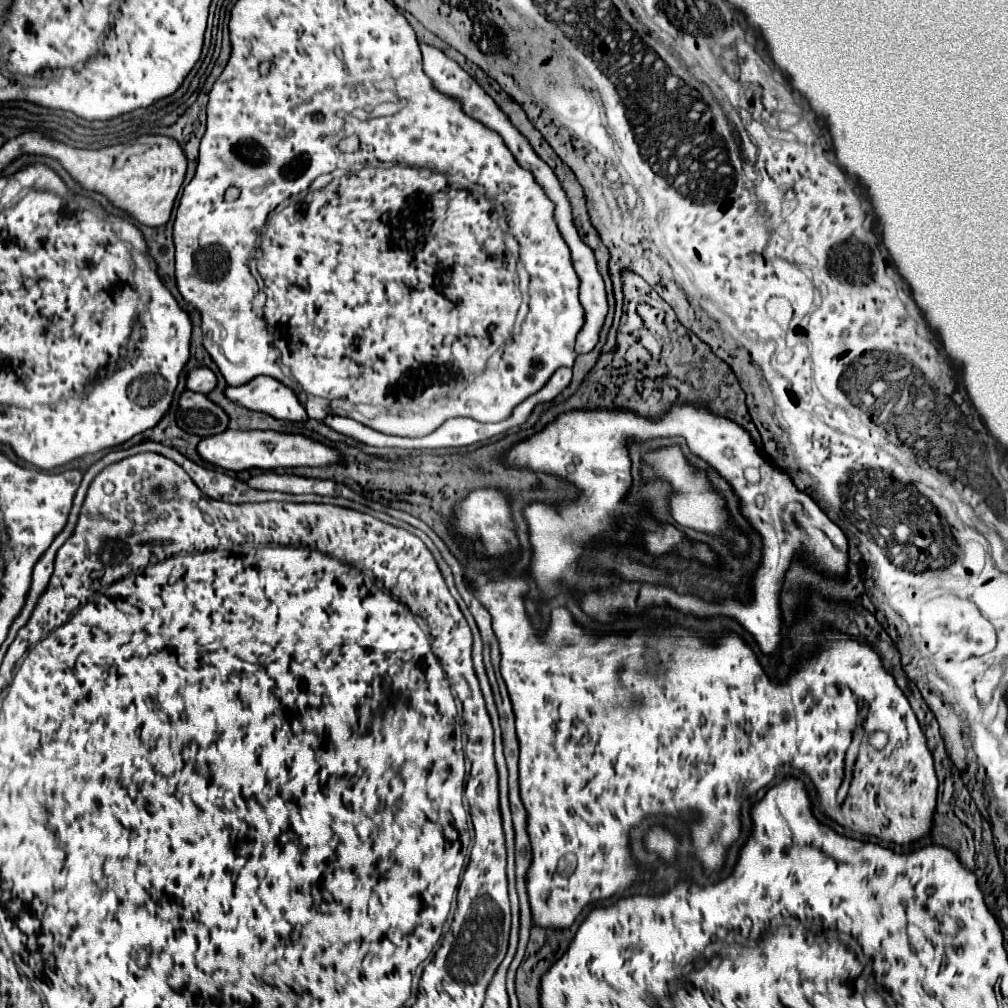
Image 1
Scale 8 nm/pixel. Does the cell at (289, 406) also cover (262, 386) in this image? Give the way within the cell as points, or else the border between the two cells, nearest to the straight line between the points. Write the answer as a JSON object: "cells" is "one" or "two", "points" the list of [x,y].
{"cells":"one","points":[[279,401]]}

